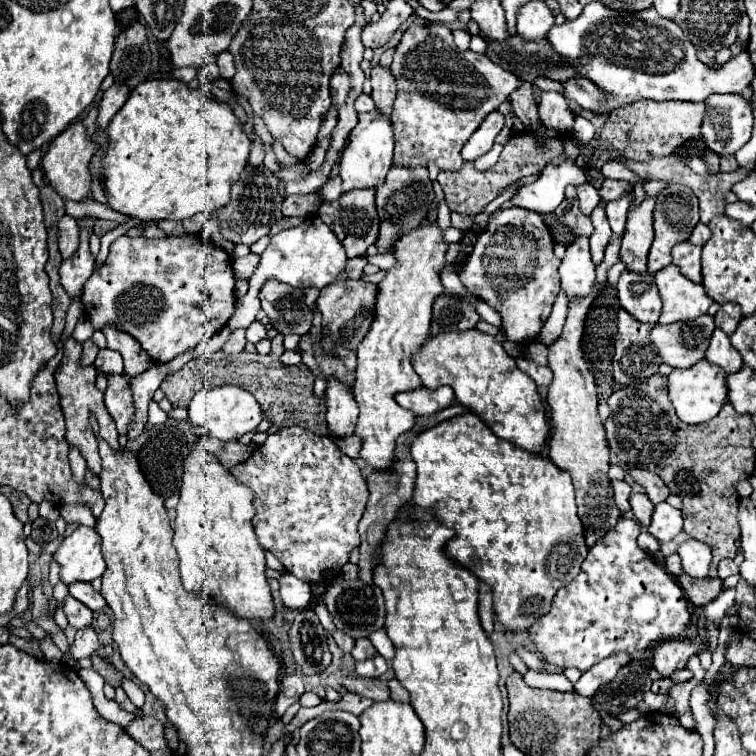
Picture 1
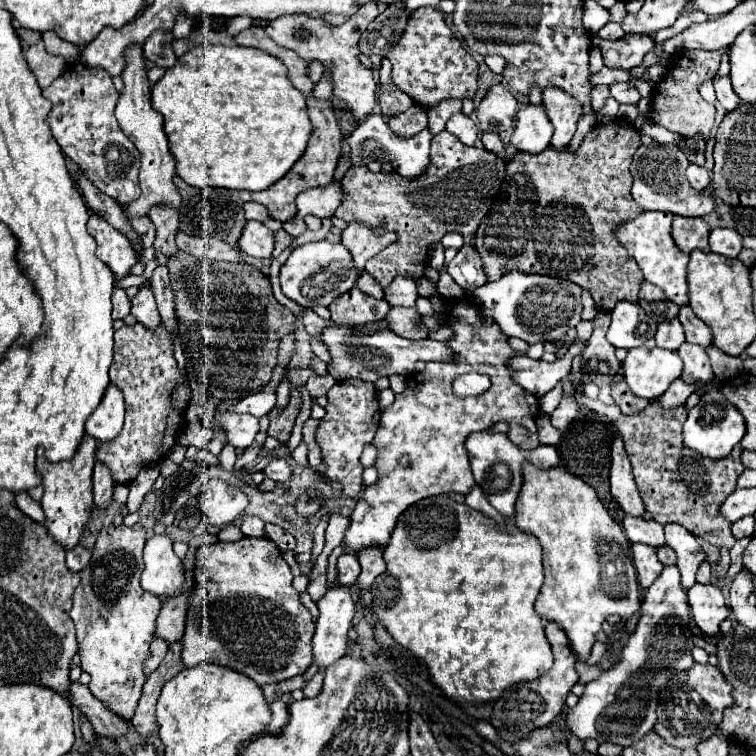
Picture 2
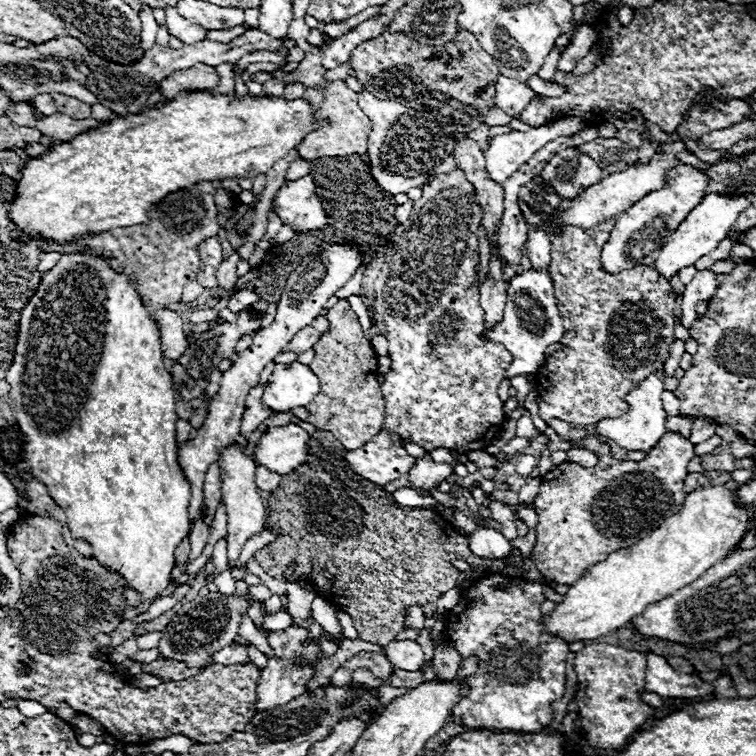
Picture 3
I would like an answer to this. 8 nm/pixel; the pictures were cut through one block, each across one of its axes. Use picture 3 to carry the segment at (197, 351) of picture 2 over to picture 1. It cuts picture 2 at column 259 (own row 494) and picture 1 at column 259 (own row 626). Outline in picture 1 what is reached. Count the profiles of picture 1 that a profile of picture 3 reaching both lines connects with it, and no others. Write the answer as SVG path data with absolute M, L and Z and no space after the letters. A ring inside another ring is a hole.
M246 344L246 348L240 354L224 354L224 352L214 352L214 354L202 354L200 358L188 362L184 368L168 376L162 384L160 390L166 394L166 400L172 406L188 408L190 400L198 390L212 388L212 386L222 386L222 384L236 384L242 386L244 390L252 392L252 396L264 406L264 410L272 418L272 426L282 428L282 426L294 426L300 424L304 428L312 428L316 434L326 434L326 406L324 400L316 398L312 386L314 386L314 374L308 370L306 364L298 366L284 366L280 360L274 360L272 356L260 356L256 354L254 344Z

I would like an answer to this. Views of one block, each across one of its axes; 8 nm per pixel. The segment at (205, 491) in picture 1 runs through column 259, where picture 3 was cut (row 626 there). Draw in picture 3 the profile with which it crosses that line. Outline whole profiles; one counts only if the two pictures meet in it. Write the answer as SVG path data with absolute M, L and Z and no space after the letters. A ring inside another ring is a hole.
M724 486L692 490L686 494L678 514L654 530L650 538L610 554L572 582L564 600L548 616L542 616L542 626L550 636L558 636L568 644L606 636L626 626L634 616L640 616L648 604L698 580L740 544L748 528L750 514L744 506L736 504L732 490Z

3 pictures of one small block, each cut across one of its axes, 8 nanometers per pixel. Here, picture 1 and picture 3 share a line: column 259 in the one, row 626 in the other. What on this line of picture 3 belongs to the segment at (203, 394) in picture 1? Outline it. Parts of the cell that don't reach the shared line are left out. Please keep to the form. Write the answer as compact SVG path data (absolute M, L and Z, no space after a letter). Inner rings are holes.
M408 606L406 608L406 618L404 618L404 630L408 628L416 628L416 630L422 630L424 628L424 622L426 622L426 616L422 612L420 606Z

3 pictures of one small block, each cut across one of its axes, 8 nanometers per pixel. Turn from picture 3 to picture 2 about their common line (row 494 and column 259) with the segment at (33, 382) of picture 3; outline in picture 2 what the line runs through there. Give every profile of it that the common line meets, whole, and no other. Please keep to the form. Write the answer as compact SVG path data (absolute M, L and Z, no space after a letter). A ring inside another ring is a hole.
M198 46L188 50L152 86L152 106L164 116L164 132L176 160L176 174L196 188L266 190L304 154L312 130L306 98L288 80L286 66L262 50L244 46Z

